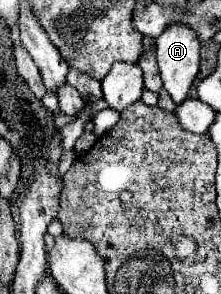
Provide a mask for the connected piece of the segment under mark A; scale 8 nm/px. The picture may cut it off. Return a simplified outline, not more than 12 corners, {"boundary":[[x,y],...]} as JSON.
{"boundary":[[189,25],[157,37],[165,91],[179,105],[199,73],[199,41]]}

